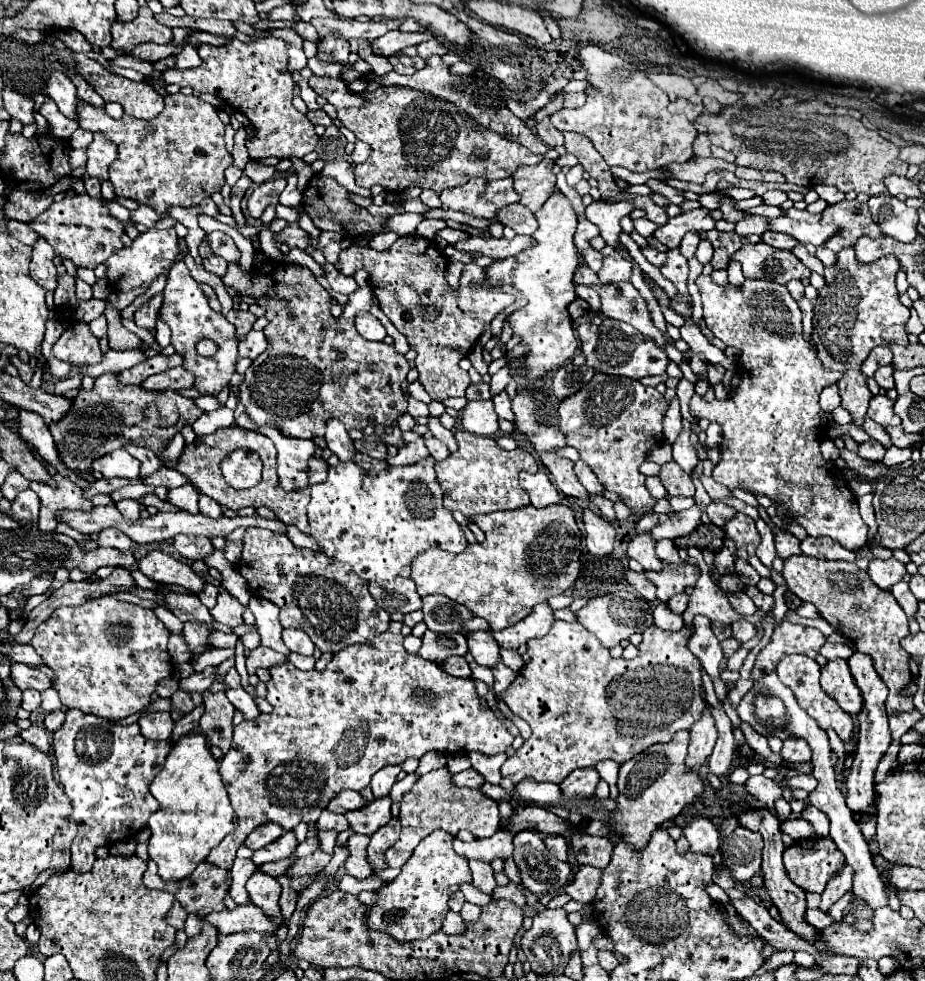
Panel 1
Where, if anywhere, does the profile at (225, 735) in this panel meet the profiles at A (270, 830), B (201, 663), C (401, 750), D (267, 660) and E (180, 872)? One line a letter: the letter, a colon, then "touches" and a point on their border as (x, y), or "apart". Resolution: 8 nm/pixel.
A: apart
B: apart
C: touches (232, 740)
D: apart
E: touches (205, 737)

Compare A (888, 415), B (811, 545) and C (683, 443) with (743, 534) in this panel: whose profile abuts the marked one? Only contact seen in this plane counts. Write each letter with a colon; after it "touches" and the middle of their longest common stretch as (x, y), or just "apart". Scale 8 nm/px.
A: apart
B: apart
C: apart

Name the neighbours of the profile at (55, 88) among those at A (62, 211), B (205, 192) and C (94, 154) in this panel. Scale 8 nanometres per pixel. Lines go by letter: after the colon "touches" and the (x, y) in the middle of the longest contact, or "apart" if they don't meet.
A: apart
B: touches (78, 111)
C: apart

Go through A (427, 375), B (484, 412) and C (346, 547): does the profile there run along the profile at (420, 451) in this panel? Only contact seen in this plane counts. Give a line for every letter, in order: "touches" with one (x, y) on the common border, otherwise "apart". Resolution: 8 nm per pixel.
A: apart
B: apart
C: touches (412, 463)

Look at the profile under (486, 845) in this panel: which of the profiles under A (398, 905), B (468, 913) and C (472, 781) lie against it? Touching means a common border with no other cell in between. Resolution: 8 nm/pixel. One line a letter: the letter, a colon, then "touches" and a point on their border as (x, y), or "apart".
A: touches (458, 853)
B: apart
C: apart

